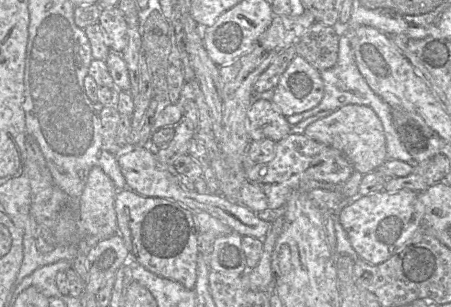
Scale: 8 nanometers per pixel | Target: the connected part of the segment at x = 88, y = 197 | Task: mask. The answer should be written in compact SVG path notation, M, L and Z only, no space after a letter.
M98 166L90 169L78 198L80 225L85 235L104 240L118 233L115 197L118 188Z

